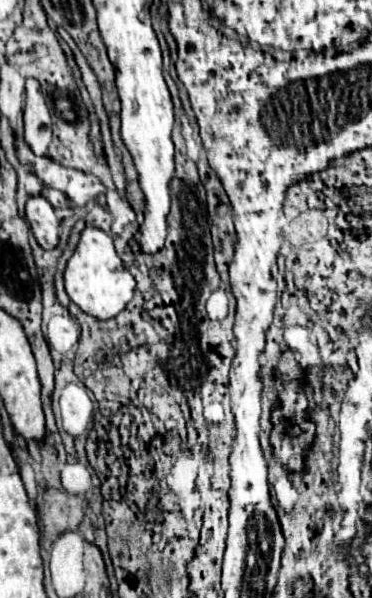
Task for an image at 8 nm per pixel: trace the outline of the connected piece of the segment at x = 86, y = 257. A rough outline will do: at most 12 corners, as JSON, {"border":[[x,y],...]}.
{"border":[[84,228],[66,264],[70,300],[98,320],[118,316],[136,280],[112,238]]}

